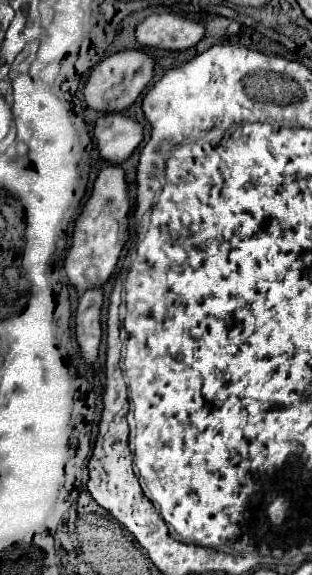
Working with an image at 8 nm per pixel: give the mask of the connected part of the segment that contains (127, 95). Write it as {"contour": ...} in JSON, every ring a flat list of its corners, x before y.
{"contour":[[119,51,111,57,105,57,99,65,89,75,89,81,85,85,85,103,93,111,101,113,113,113,113,111,123,111,127,109,147,87,147,83,153,77,153,59,143,51]]}

